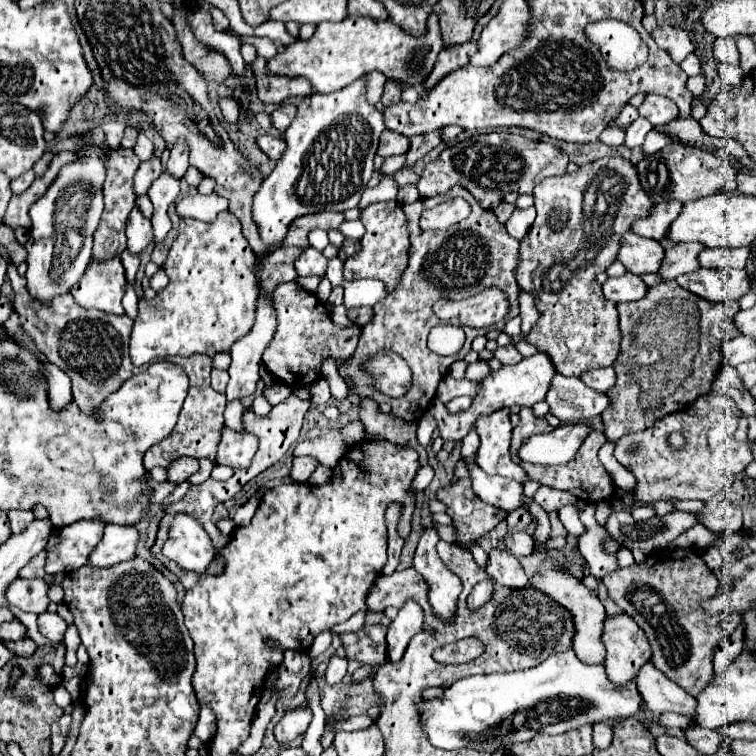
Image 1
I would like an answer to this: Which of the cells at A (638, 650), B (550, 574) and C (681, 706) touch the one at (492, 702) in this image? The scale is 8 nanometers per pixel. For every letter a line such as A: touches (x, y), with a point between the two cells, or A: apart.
A: touches (611, 680)
B: touches (582, 660)
C: touches (639, 694)

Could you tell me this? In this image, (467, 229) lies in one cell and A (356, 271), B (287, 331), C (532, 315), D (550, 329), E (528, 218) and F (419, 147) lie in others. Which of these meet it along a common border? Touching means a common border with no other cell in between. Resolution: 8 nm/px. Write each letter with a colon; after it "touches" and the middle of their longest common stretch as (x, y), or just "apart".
A: touches (409, 247)
B: touches (357, 341)
C: touches (518, 298)
D: touches (516, 266)
E: touches (509, 233)
F: apart

